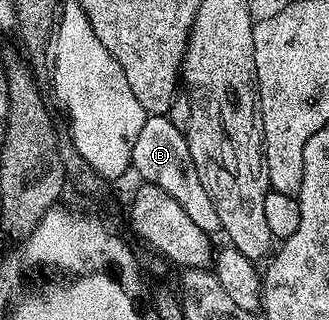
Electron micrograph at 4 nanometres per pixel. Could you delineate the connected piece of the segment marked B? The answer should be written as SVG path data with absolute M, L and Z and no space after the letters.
M147 116L144 128L140 129L140 134L136 137L130 160L133 172L137 172L143 182L165 191L200 229L209 235L221 230L219 214L203 183L199 181L199 175L195 173L195 162L192 161L185 132L174 127L167 116Z

